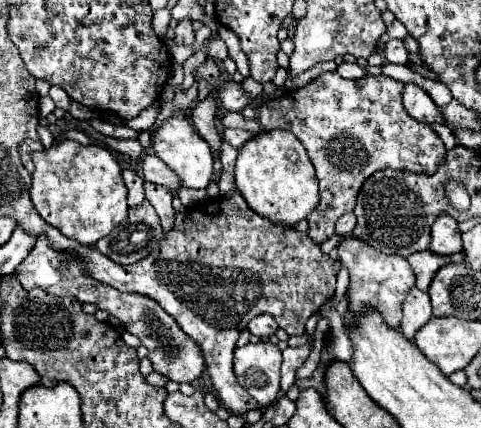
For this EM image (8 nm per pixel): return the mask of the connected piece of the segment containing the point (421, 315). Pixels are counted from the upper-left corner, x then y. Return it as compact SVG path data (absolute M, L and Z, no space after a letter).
M416 286L408 292L406 300L404 300L404 316L400 322L400 330L402 334L412 340L416 330L422 328L428 320L432 318L432 306L430 306L430 298L426 292L418 290Z

